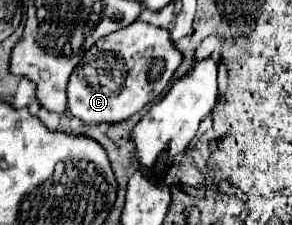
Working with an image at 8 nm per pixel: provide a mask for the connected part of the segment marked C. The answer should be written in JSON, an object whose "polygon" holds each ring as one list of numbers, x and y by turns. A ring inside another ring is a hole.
{"polygon":[[135,21,93,43,67,83,69,113,83,123,121,123,155,101,169,85,183,55,175,49,169,31]]}

